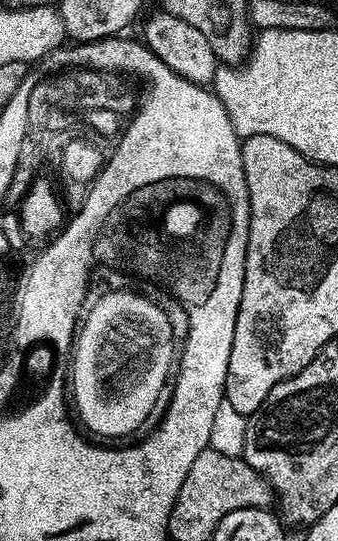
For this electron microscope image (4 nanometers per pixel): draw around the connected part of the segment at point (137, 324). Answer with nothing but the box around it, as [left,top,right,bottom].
[72,290,176,441]

